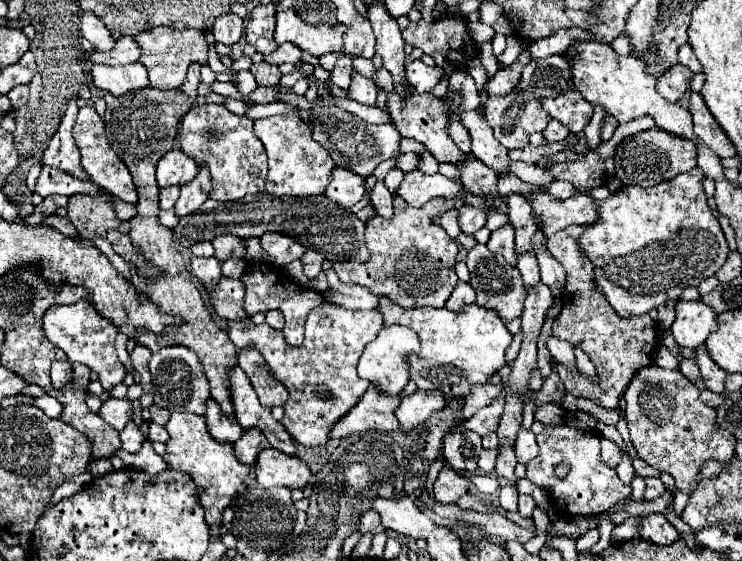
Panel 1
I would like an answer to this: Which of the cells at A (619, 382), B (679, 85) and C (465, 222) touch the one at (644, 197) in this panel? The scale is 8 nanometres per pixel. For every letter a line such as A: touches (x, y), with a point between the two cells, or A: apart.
A: touches (599, 285)
B: apart
C: apart

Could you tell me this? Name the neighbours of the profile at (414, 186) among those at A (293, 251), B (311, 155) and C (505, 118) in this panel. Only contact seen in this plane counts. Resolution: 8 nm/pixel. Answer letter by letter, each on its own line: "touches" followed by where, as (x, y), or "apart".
A: apart
B: apart
C: apart

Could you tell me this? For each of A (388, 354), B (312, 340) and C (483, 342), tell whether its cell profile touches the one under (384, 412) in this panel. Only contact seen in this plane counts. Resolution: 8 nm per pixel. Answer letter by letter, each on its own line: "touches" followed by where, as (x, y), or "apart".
A: touches (389, 393)
B: touches (348, 412)
C: touches (414, 383)

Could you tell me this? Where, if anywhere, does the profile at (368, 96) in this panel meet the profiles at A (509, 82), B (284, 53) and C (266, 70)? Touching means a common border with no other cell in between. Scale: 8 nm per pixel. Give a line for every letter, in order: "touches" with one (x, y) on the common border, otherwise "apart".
A: apart
B: apart
C: apart

